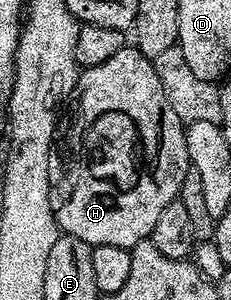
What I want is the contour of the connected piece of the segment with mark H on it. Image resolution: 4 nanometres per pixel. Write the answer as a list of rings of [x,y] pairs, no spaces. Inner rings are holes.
[[[135,47],[120,49],[111,59],[106,59],[106,63],[84,69],[77,76],[75,91],[84,93],[82,124],[88,166],[78,178],[80,189],[76,189],[76,197],[55,210],[56,224],[67,236],[82,239],[90,246],[109,245],[131,250],[139,241],[151,238],[154,223],[158,223],[158,215],[162,215],[166,203],[180,196],[182,179],[186,179],[190,168],[185,122],[174,115],[166,91],[162,91],[153,58],[142,55],[142,51]]]

